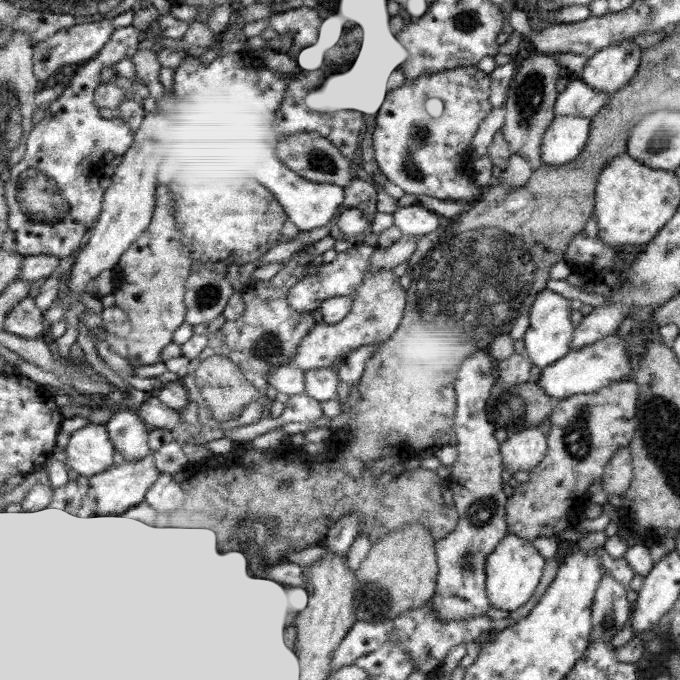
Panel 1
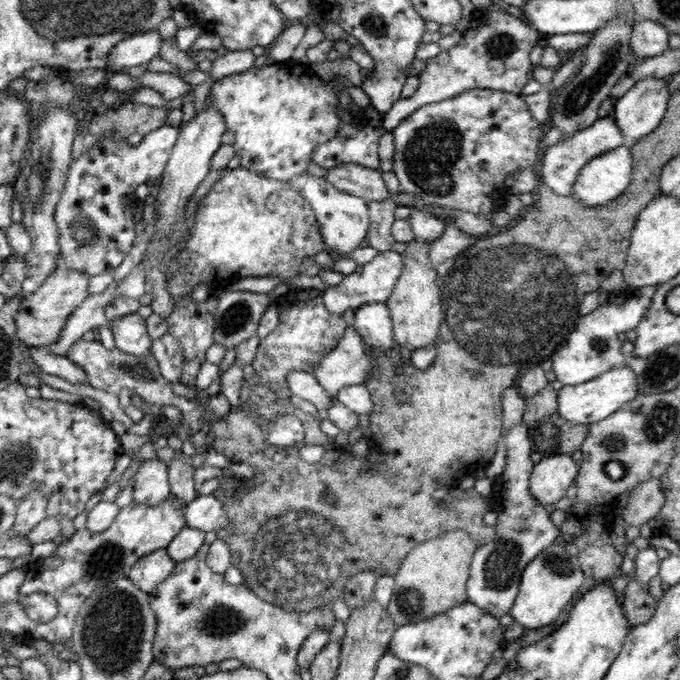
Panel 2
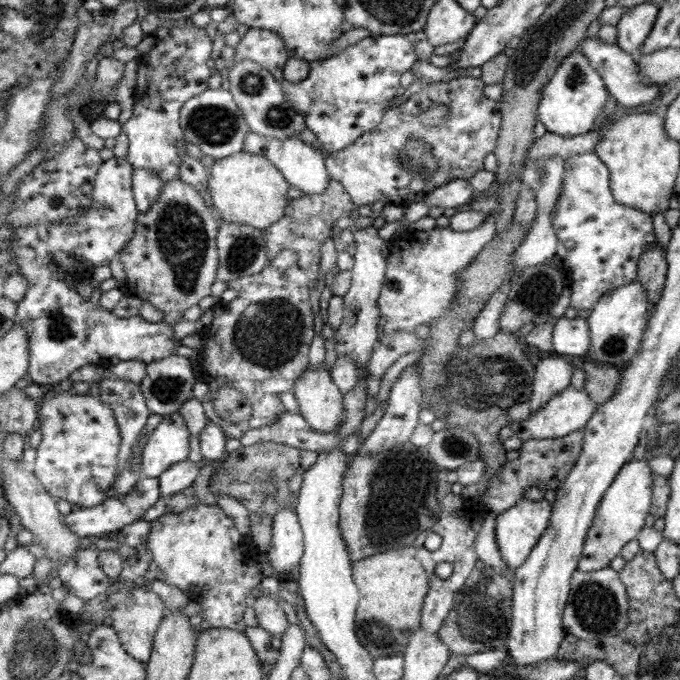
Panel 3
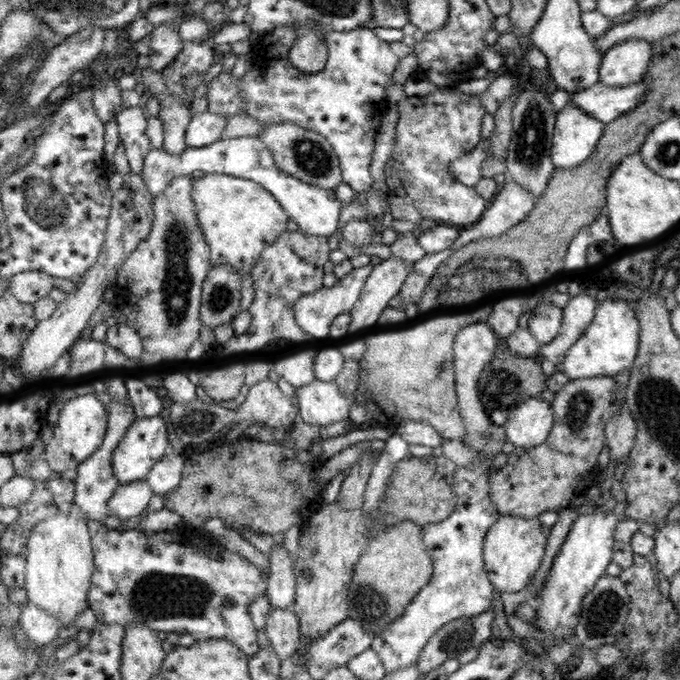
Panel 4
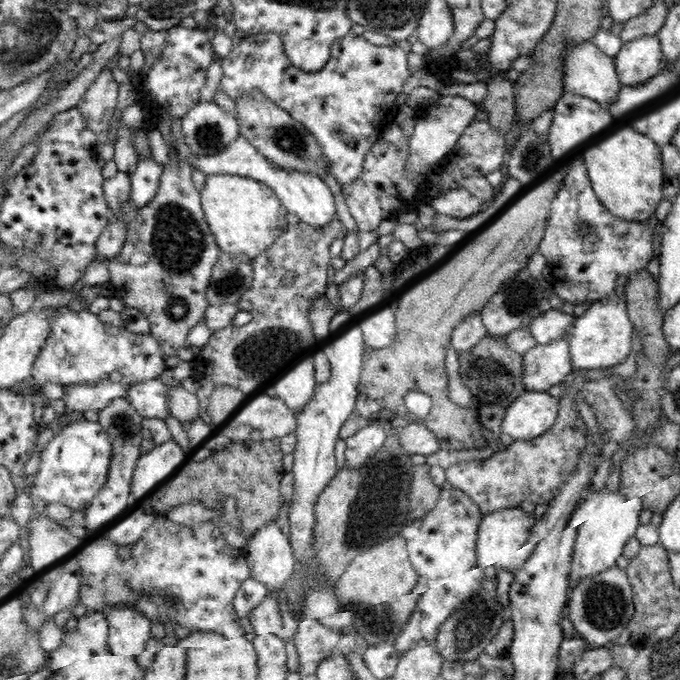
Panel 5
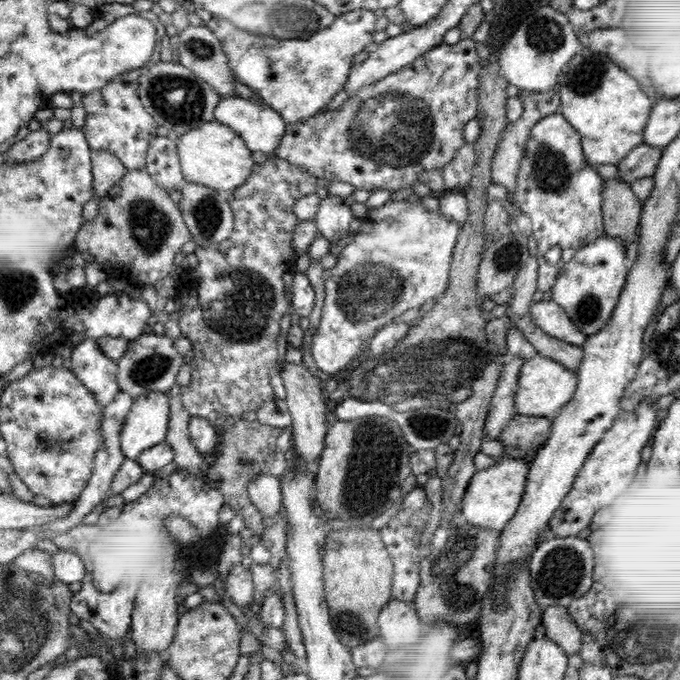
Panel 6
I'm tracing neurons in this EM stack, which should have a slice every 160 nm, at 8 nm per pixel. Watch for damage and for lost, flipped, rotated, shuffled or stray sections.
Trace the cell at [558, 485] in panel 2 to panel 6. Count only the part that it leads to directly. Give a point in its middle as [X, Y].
[544, 388]

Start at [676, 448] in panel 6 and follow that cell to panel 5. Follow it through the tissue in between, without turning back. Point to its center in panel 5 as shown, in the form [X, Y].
[677, 523]

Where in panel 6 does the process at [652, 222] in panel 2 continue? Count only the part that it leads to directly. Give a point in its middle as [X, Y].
[611, 111]

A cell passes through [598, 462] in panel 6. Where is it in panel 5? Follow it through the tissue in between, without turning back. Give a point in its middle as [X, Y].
[612, 518]

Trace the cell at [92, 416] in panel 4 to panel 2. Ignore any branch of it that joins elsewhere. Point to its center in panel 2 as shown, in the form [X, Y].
[152, 480]

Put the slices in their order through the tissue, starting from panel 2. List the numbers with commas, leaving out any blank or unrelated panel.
2, 1, 4, 5, 3, 6

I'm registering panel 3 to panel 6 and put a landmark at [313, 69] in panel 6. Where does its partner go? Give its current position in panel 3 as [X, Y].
[349, 92]

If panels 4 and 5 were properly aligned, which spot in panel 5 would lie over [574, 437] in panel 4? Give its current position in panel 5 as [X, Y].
[563, 441]

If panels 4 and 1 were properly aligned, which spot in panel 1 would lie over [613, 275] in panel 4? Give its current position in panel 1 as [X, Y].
[618, 292]

